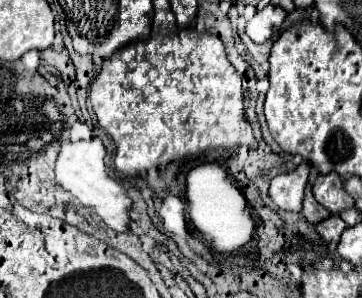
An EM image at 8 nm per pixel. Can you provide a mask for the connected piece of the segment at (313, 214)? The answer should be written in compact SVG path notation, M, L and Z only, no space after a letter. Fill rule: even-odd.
M308 184L308 188L306 188L306 196L304 196L304 206L302 206L302 214L312 222L312 224L316 224L316 222L322 222L324 218L330 218L332 214L328 214L328 210L324 210L324 206L320 206L318 202L316 202L316 198L312 196L312 188L310 188L310 184Z

